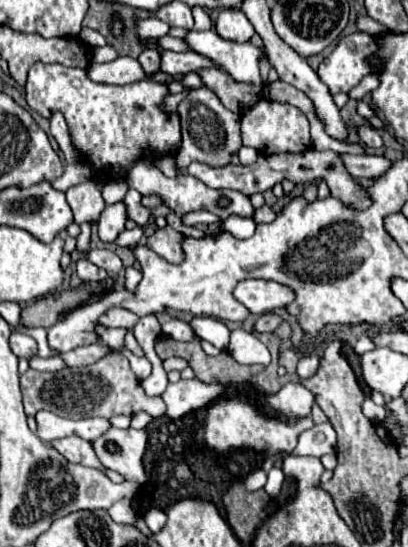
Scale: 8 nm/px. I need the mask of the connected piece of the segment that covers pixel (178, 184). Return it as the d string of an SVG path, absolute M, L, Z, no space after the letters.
M141 157L141 161L137 161L137 165L133 165L133 169L129 169L129 177L125 177L125 179L127 179L129 187L137 189L141 195L159 195L163 199L163 203L175 215L185 215L185 213L197 211L197 209L207 209L209 213L213 213L221 219L227 219L233 213L241 215L241 217L253 215L253 205L251 205L247 195L243 195L239 191L231 191L231 189L211 189L205 183L201 183L195 177L189 177L189 175L167 177L145 157Z

